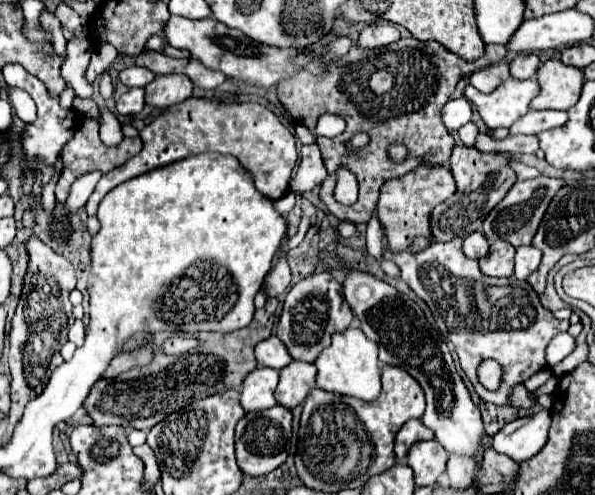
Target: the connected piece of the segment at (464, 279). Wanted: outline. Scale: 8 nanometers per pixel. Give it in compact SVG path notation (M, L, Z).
M383 238L383 260L393 260L401 268L403 282L407 282L409 288L431 308L437 328L455 346L459 364L471 384L479 384L475 370L481 360L495 358L505 370L499 390L509 398L517 384L547 368L545 348L555 334L569 328L569 320L557 320L551 310L543 308L529 282L517 278L489 278L481 274L477 260L463 254L461 242L461 238L435 242L421 254L409 254L391 252Z

